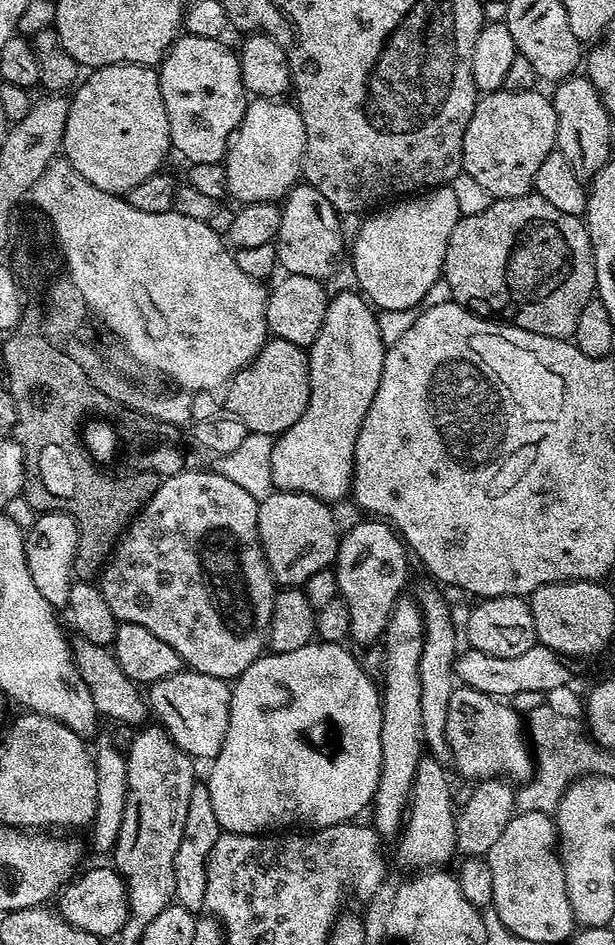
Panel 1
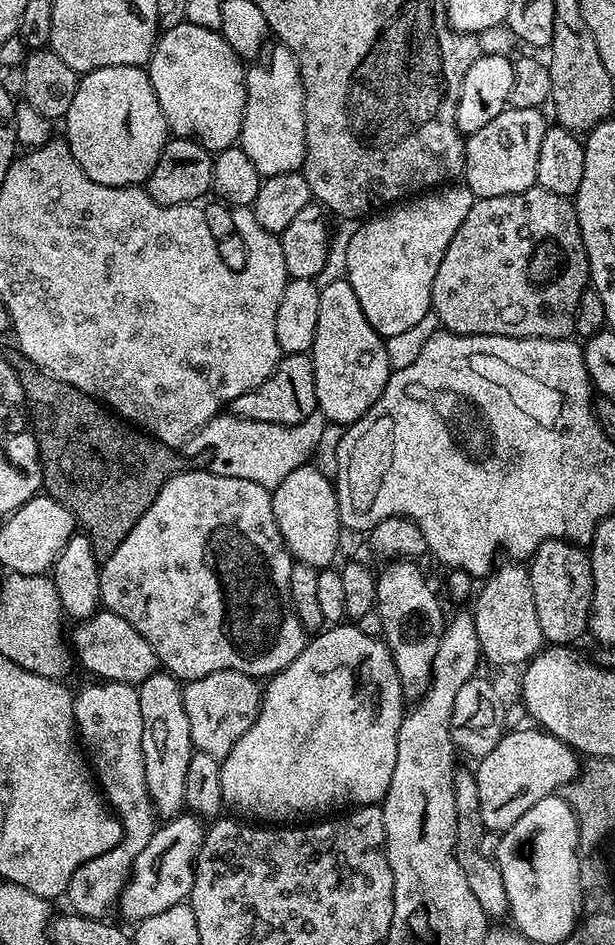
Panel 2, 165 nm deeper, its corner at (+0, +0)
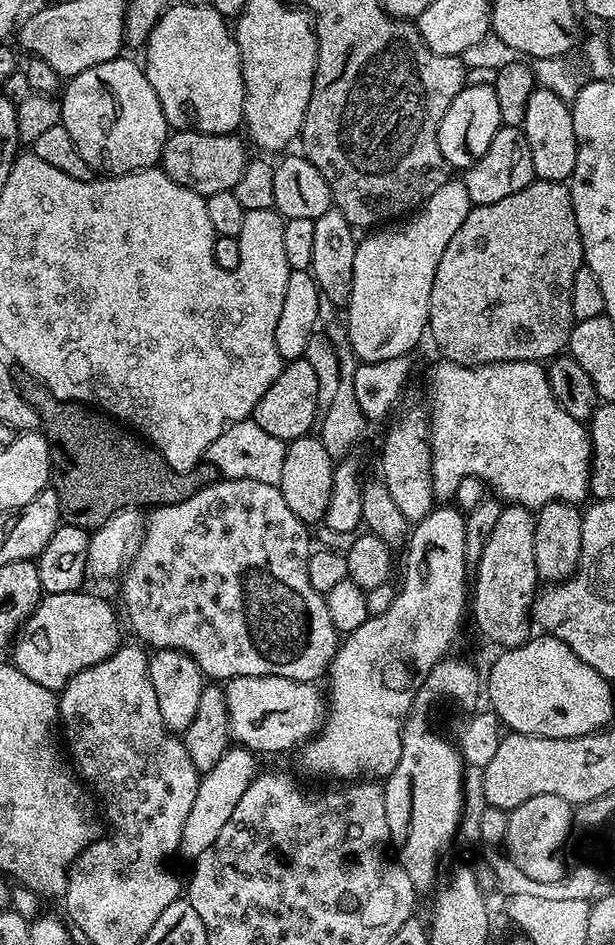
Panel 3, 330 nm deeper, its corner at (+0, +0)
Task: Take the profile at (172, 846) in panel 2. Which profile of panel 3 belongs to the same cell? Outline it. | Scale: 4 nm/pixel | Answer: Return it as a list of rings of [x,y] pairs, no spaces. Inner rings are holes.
[[[230,746],[226,750],[226,754],[222,754],[218,766],[214,766],[214,770],[201,775],[194,806],[190,806],[186,826],[182,826],[179,851],[181,857],[201,856],[212,845],[214,838],[218,838],[222,826],[226,826],[226,822],[230,822],[230,814],[234,814],[234,809],[238,807],[242,794],[246,794],[250,782],[255,780],[258,775],[256,760],[258,760],[257,753],[252,752],[249,748]]]

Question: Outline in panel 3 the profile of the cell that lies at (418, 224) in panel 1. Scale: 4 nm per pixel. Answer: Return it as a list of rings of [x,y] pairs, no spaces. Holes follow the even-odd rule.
[[[450,178],[415,212],[369,231],[357,243],[346,325],[360,362],[386,362],[386,358],[409,355],[423,336],[425,339],[434,273],[450,238],[473,207],[463,179]]]

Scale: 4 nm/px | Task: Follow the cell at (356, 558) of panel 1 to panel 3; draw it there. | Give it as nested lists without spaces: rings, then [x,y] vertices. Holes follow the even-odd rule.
[[[408,408],[389,426],[380,448],[380,472],[386,490],[390,490],[390,498],[394,498],[409,525],[414,526],[432,512],[437,499],[432,492],[430,416],[425,409],[423,412],[420,408]]]

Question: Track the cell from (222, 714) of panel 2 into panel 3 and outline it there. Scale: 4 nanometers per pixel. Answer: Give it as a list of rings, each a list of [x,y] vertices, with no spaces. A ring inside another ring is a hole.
[[[239,676],[233,680],[227,681],[223,685],[224,693],[226,694],[226,710],[228,711],[228,721],[230,722],[230,736],[233,741],[241,748],[249,748],[254,753],[263,754],[263,752],[284,752],[287,748],[295,749],[297,746],[303,745],[305,742],[312,739],[324,725],[326,715],[326,696],[316,689],[315,683],[307,680],[291,680],[290,678],[282,678],[281,676]]]

